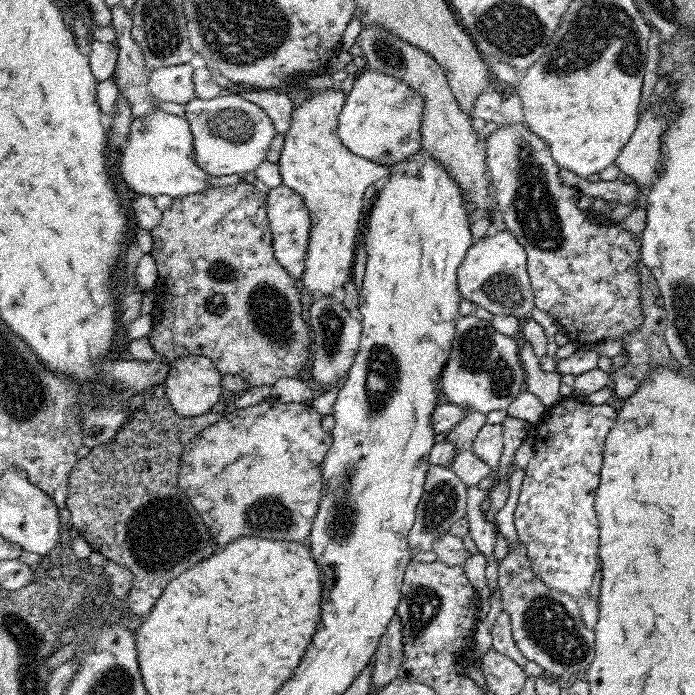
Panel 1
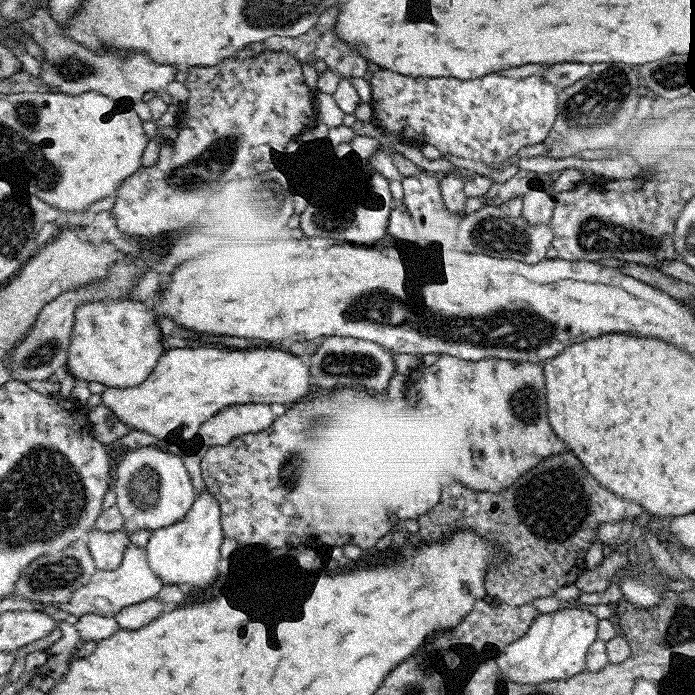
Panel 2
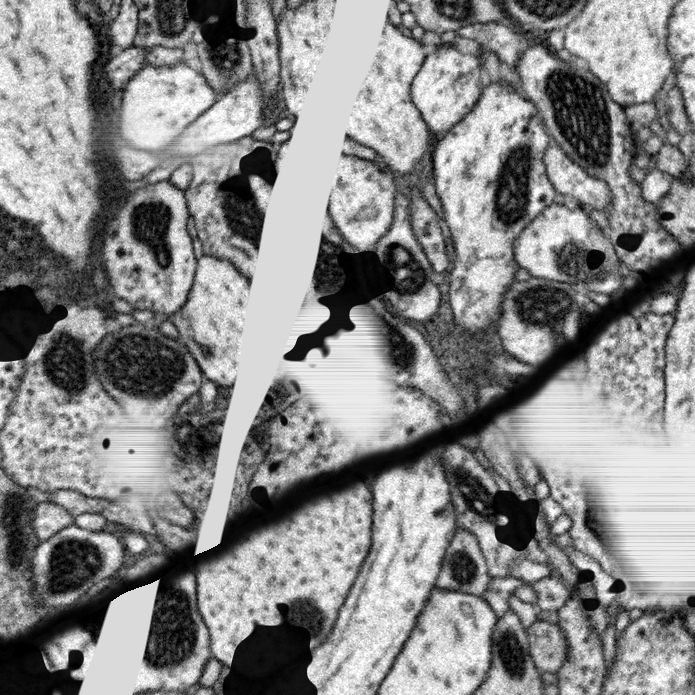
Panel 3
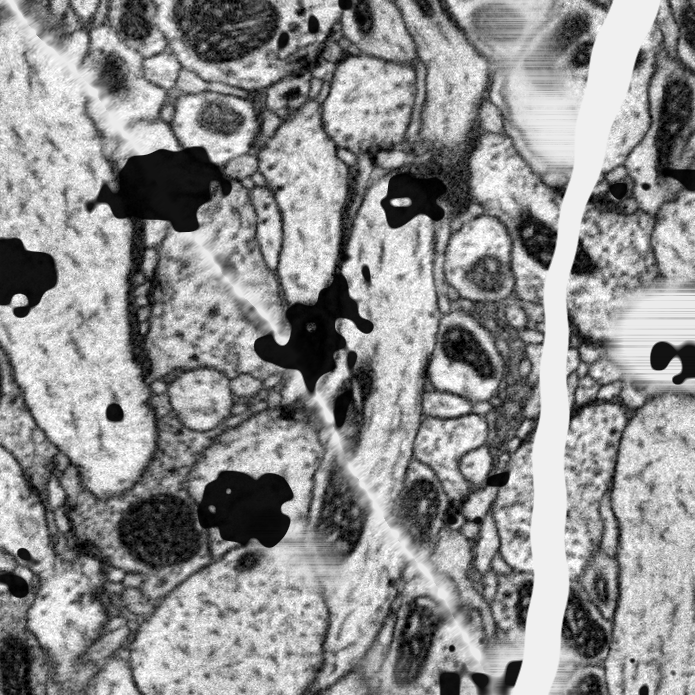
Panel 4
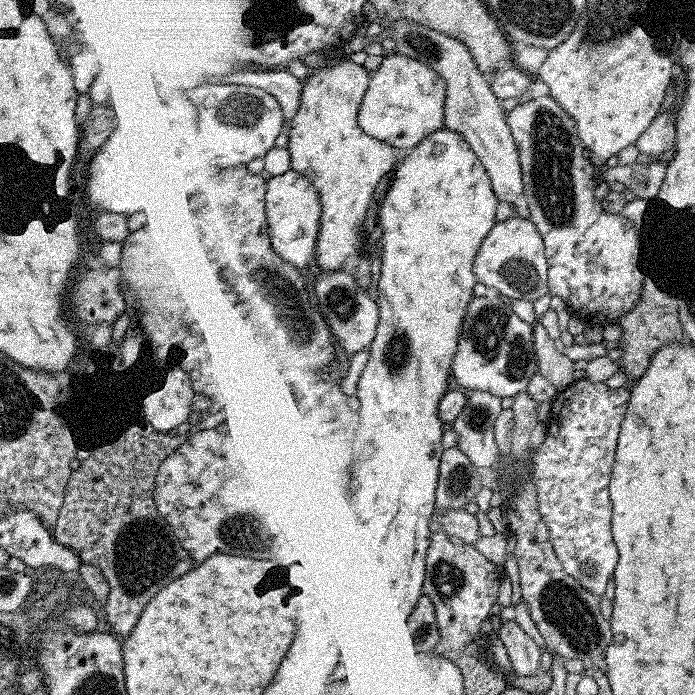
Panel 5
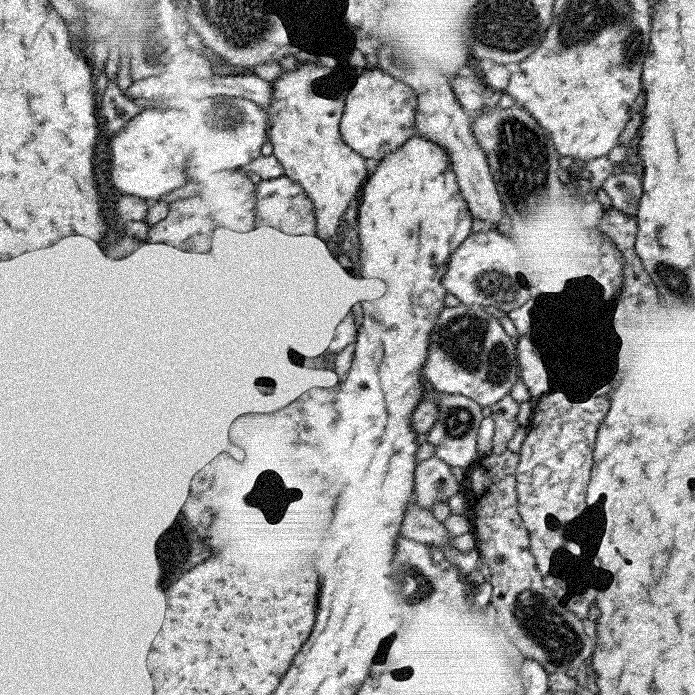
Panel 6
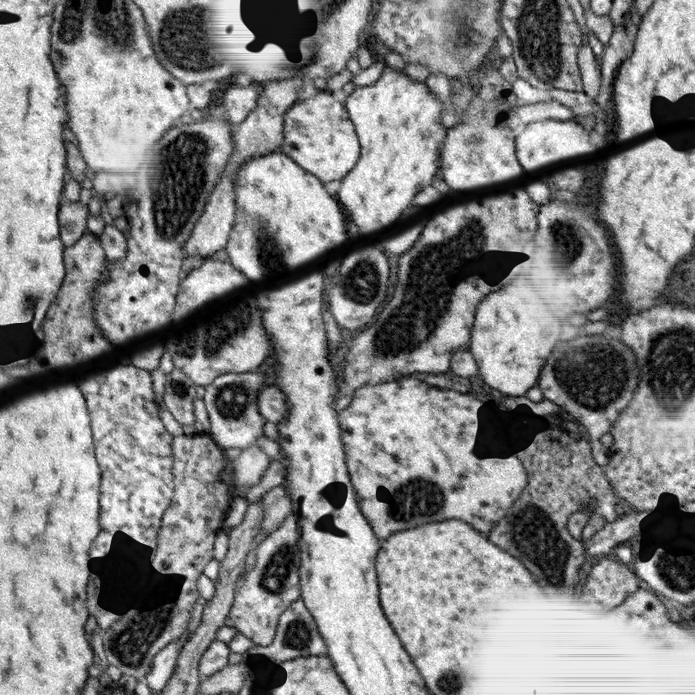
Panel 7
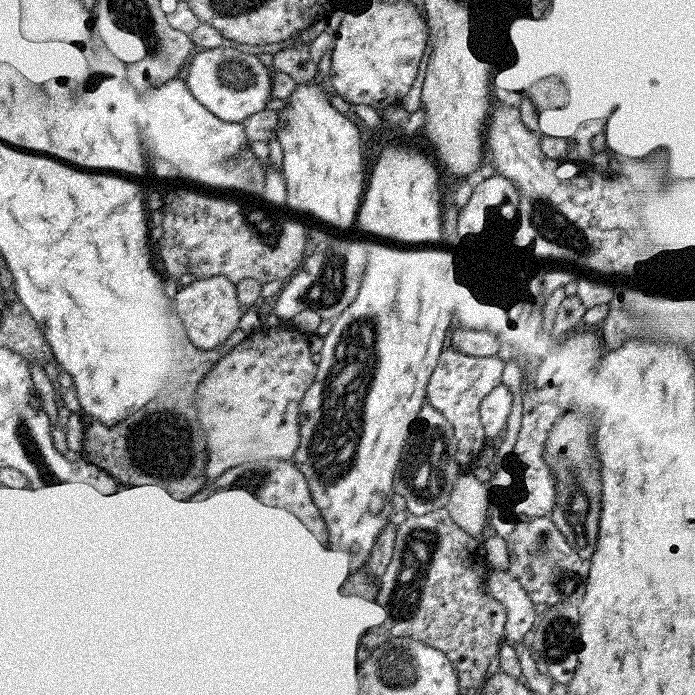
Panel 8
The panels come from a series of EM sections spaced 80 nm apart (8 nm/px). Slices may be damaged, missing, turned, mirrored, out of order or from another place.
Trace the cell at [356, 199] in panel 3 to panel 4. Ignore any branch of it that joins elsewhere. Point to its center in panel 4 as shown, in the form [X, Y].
[268, 222]

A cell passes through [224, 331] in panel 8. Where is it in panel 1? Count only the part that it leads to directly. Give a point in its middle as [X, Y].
[193, 386]

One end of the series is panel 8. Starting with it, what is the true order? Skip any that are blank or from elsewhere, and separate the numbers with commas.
8, 4, 2, 1, 5, 6, 7, 3

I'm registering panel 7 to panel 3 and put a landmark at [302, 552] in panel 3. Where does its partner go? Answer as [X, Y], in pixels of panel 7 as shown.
[447, 615]

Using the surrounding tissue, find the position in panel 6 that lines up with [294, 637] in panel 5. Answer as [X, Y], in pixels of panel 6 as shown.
[317, 626]

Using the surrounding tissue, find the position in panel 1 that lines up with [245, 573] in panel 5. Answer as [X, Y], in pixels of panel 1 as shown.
[268, 555]

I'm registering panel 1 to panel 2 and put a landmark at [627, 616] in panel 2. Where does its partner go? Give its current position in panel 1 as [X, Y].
[44, 588]

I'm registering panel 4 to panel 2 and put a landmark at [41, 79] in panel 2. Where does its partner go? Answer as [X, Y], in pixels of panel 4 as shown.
[671, 76]

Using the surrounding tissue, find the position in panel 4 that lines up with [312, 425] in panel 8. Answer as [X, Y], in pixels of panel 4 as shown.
[318, 505]

